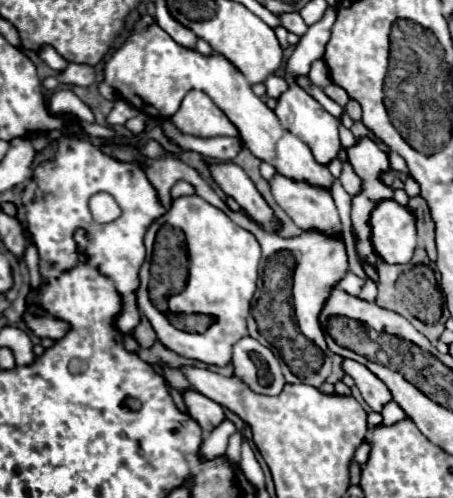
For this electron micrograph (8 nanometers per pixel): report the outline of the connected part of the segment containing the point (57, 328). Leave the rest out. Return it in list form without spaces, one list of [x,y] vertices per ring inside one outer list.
[[[25,313],[23,319],[25,319],[27,325],[33,329],[33,333],[39,335],[39,337],[61,339],[61,337],[65,337],[65,333],[69,333],[69,323],[65,323],[65,321],[61,321],[61,319],[37,317],[37,315],[31,315],[31,313]]]

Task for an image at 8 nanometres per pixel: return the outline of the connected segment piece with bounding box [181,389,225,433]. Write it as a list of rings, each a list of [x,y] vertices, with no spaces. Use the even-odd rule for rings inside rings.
[[[187,389],[181,395],[187,405],[189,415],[201,425],[201,429],[205,433],[211,433],[225,419],[225,409],[221,409],[221,405],[217,405],[213,399],[205,397],[193,389]]]

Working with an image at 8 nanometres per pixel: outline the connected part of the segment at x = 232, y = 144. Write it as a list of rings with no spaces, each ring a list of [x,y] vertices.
[[[165,121],[163,129],[177,145],[181,145],[189,151],[197,151],[205,157],[213,157],[223,163],[233,161],[237,157],[237,153],[243,149],[243,143],[239,137],[213,137],[213,139],[191,137],[191,135],[183,135],[171,121]]]

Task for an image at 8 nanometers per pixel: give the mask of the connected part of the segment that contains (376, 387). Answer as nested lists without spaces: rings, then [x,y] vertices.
[[[343,359],[341,367],[343,367],[343,371],[345,371],[347,375],[353,377],[353,381],[355,381],[357,389],[361,391],[365,403],[367,403],[373,411],[381,413],[383,405],[385,405],[387,401],[391,401],[391,393],[389,393],[389,389],[385,387],[385,383],[383,383],[381,379],[377,379],[365,365],[361,365],[361,363],[353,361],[353,359]]]

